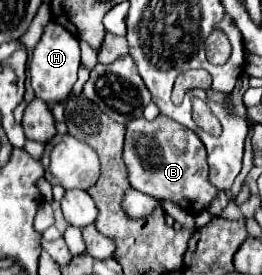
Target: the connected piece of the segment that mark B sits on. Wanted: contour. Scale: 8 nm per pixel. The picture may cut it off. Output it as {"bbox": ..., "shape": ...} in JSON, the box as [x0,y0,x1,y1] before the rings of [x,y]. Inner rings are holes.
{"bbox":[123,116,219,216],"shape":[[[157,116],[151,122],[145,118],[135,118],[129,122],[123,160],[133,188],[157,200],[171,200],[193,216],[207,210],[207,206],[219,194],[219,188],[209,182],[207,154],[199,136],[167,116]]]}

